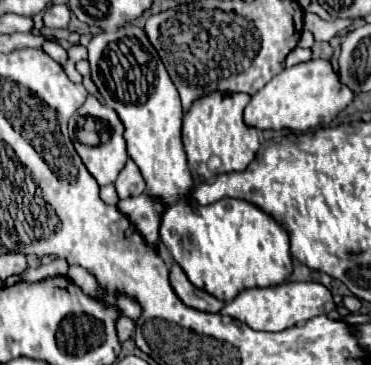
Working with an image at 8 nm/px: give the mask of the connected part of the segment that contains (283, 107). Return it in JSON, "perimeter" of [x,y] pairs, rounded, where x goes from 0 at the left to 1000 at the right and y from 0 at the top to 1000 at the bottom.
{"perimeter":[[[838,159],[833,170],[811,170],[784,186],[768,186],[757,203],[736,208],[687,263],[677,263],[677,279],[660,296],[660,334],[698,356],[779,351],[790,362],[833,362],[833,356],[860,351],[865,340],[881,345],[919,301],[930,301],[951,279],[951,268],[957,258],[946,252],[946,241],[935,241],[930,230],[914,230],[914,203],[898,192],[887,164]]]}

